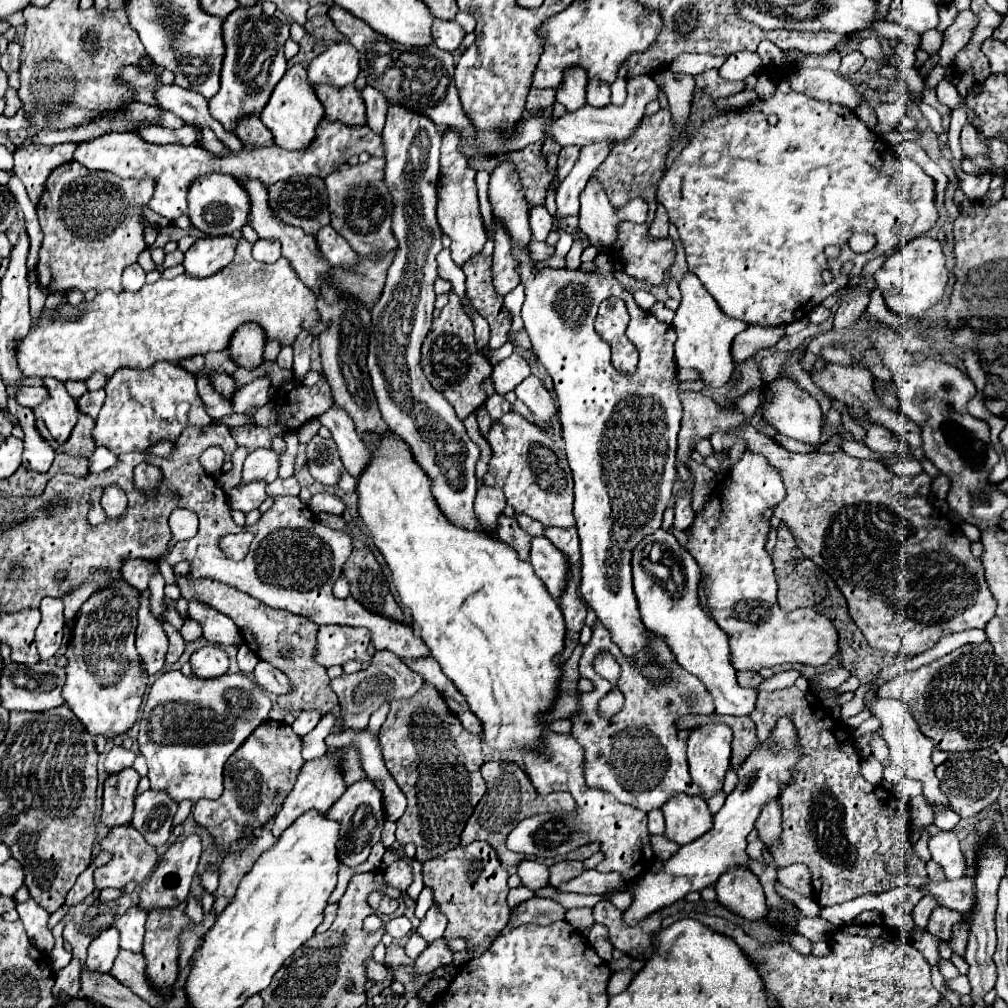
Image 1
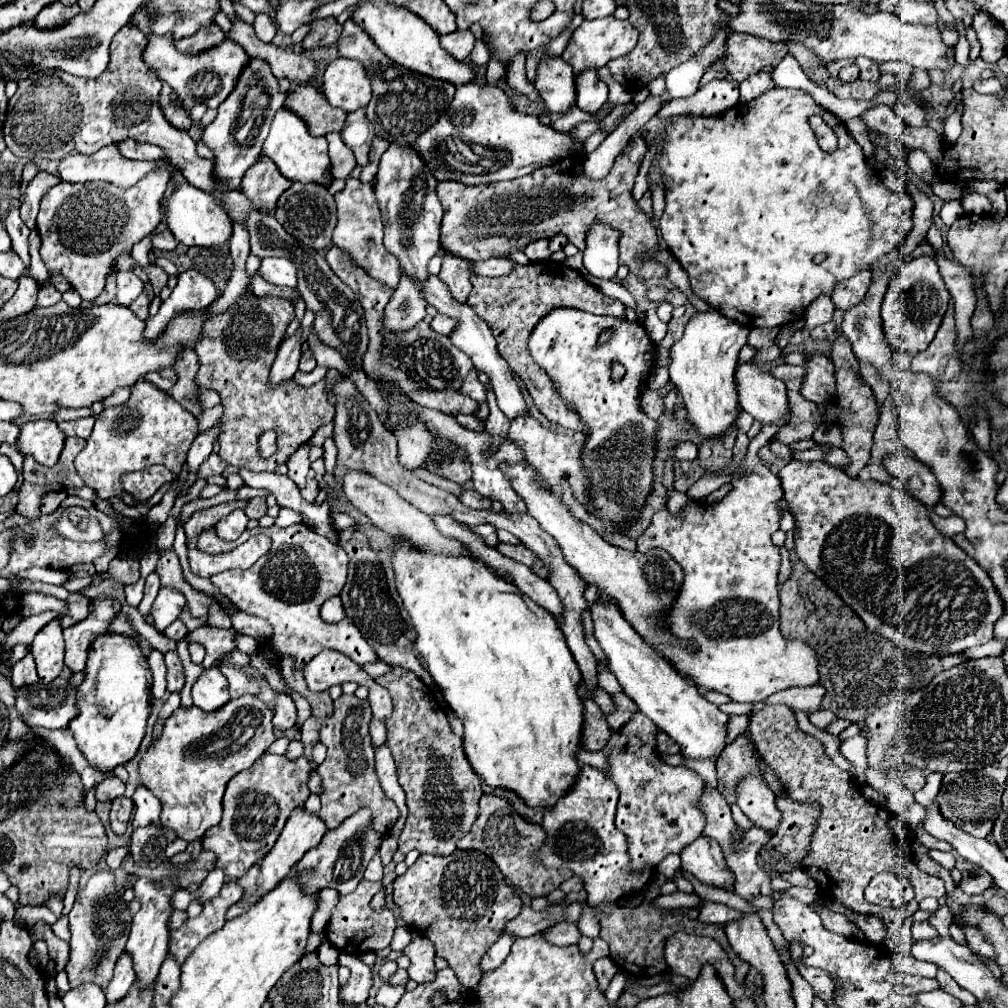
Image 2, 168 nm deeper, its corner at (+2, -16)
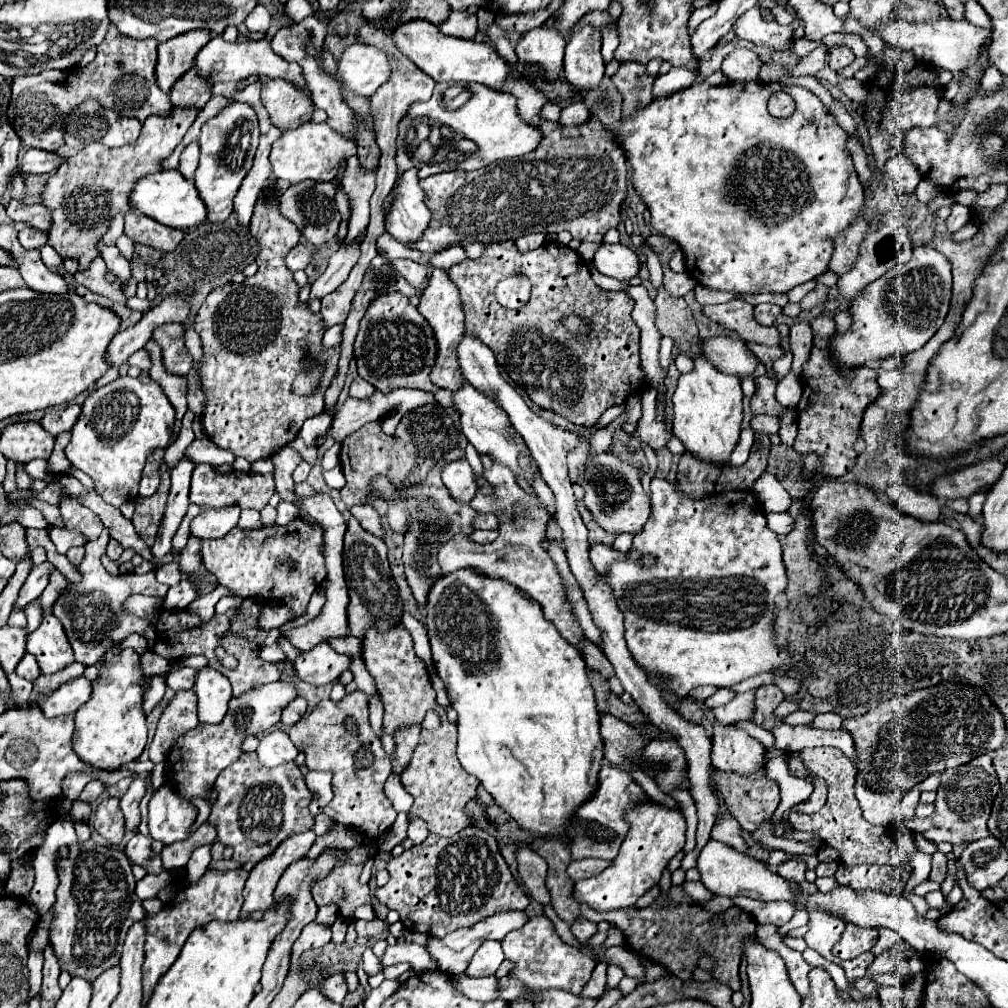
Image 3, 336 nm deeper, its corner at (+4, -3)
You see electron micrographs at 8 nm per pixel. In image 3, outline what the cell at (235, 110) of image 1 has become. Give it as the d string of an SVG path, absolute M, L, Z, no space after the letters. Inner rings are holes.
M230 103L222 109L214 119L204 123L200 133L200 165L196 169L194 185L198 187L198 195L208 209L210 223L222 223L232 213L234 197L242 185L242 179L252 167L254 151L258 147L258 117L256 111L246 103Z

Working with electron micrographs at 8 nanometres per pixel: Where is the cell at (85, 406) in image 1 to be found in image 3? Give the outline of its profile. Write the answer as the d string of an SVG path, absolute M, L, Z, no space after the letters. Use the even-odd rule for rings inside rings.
M66 405L66 407L60 407L56 411L50 411L42 417L40 425L52 435L52 437L58 437L60 433L64 431L70 431L70 427L74 427L76 419L78 419L78 411L80 411L80 405Z

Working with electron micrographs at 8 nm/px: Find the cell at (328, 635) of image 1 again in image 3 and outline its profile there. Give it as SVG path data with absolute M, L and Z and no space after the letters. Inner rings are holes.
M320 643L308 653L302 653L294 659L296 675L310 685L328 685L334 683L342 671L350 665L348 655L336 653L328 643Z

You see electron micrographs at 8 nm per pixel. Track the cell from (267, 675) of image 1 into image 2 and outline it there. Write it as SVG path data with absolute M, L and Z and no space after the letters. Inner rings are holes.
M276 692L276 704L274 704L274 728L288 730L296 724L296 704L290 694Z

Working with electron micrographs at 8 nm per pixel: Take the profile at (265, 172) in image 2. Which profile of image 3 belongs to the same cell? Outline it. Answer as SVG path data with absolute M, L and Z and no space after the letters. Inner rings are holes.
M256 203L254 217L250 221L250 231L254 231L254 237L260 241L260 253L256 259L258 273L244 283L228 283L224 287L214 289L196 313L194 331L200 335L204 347L200 371L202 389L208 397L200 415L204 431L208 439L220 449L228 449L236 457L244 457L248 463L254 463L258 459L268 459L278 453L282 447L286 447L298 437L298 431L308 417L320 415L324 411L324 393L330 387L338 367L338 347L326 349L322 345L322 337L326 331L324 321L320 315L314 315L306 303L298 299L300 287L296 285L292 271L284 263L288 251L298 245L298 227L284 219L278 207L274 207L274 203ZM304 349L308 351L308 357L312 361L326 365L320 387L310 397L300 397L292 393L292 381L296 379L298 369L302 365Z

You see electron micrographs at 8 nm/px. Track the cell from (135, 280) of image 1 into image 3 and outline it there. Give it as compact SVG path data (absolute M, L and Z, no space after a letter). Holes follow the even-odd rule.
M98 241L98 253L106 261L106 267L112 269L116 273L116 277L120 279L120 287L124 287L128 283L128 279L130 279L130 263L128 263L128 259L124 259L120 255L118 247L104 245L102 241Z

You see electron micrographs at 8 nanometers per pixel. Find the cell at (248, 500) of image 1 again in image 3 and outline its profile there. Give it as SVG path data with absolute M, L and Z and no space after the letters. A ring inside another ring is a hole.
M228 507L226 511L202 511L190 523L190 533L198 539L218 539L226 535L238 523L238 507Z

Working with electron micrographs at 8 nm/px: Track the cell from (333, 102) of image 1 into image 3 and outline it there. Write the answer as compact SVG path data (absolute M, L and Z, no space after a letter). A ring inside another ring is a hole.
M282 79L266 81L262 85L260 97L262 97L262 105L270 115L270 121L280 131L308 123L314 111L314 103L306 95L306 91L298 91L298 87L290 87L288 83L282 83Z

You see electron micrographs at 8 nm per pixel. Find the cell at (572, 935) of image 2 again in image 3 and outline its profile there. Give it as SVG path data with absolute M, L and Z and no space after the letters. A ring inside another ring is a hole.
M578 919L578 923L574 923L574 927L572 927L572 933L580 943L586 943L596 933L596 925L586 919Z

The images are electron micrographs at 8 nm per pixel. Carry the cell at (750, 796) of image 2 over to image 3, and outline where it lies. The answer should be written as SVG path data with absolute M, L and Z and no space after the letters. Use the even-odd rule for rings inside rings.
M712 725L712 765L722 771L752 775L764 767L764 747L736 725Z

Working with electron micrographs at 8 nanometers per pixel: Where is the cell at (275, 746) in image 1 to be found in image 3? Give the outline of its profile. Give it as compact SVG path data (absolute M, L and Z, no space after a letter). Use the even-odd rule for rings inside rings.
M242 753L236 763L218 775L216 791L218 799L210 813L210 821L218 829L218 841L232 847L232 859L240 863L258 863L270 857L282 841L314 829L314 817L308 811L312 793L296 763L268 769L262 767L256 753Z

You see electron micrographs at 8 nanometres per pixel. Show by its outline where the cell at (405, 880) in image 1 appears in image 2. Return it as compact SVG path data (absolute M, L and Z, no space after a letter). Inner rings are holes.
M456 850L452 856L444 858L422 854L406 870L404 876L398 876L394 880L392 900L400 908L400 916L412 930L428 936L436 944L436 954L450 962L450 968L456 972L456 978L466 988L474 988L480 982L482 956L500 938L506 922L512 920L522 906L514 888L508 884L508 880L504 880L502 872L488 856L484 856L482 852L464 852L464 850Z

